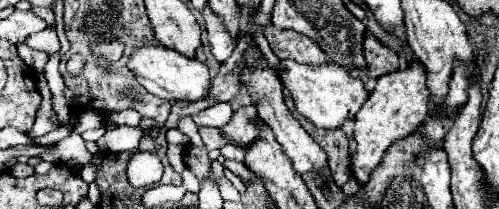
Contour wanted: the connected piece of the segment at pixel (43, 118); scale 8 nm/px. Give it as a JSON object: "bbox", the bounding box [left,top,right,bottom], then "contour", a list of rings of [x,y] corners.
{"bbox":[29,72,59,138],"contour":[[[37,72],[37,84],[39,84],[39,92],[43,96],[43,102],[41,102],[41,108],[37,110],[37,118],[35,118],[35,124],[29,132],[31,138],[35,136],[43,136],[51,130],[55,130],[59,126],[57,122],[57,114],[53,110],[53,96],[51,96],[51,90],[47,86],[47,80],[43,76],[43,72]]]}

